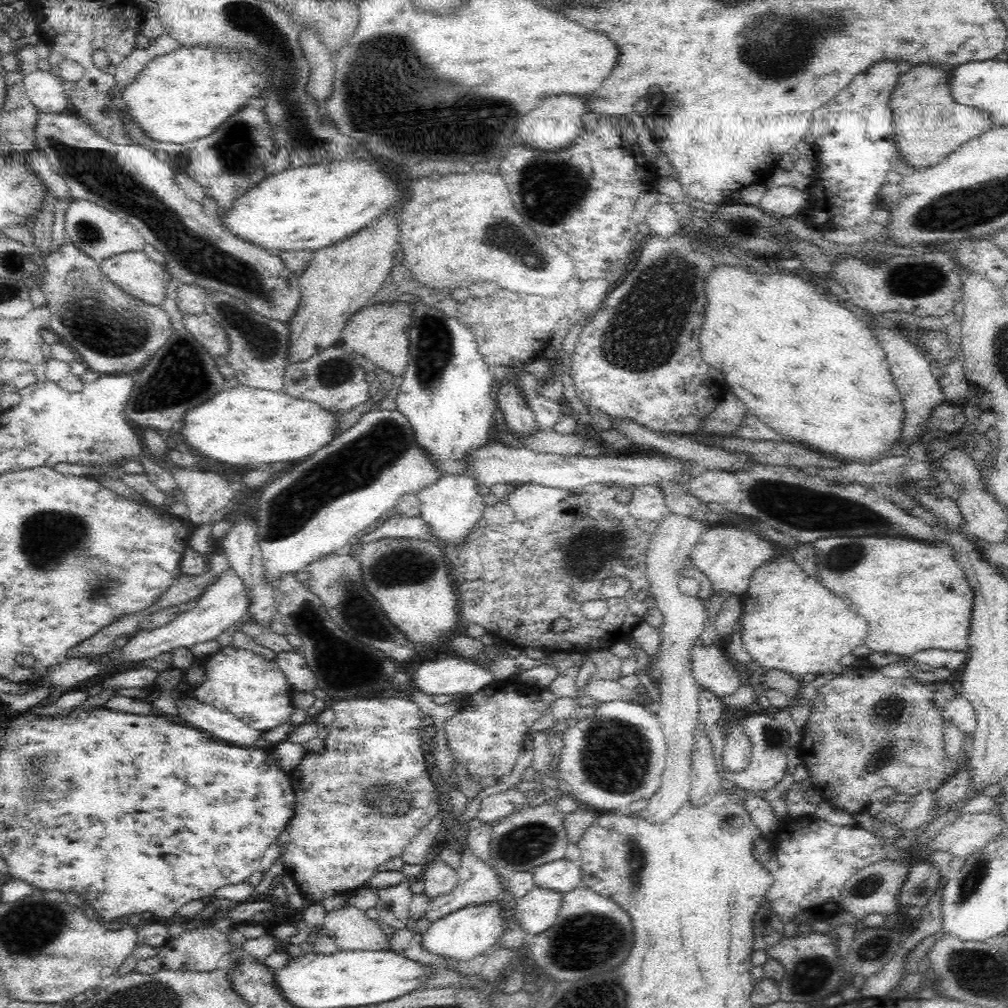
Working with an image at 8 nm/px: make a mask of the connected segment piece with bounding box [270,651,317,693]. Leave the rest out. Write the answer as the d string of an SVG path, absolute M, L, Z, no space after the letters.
M300 651L278 652L270 656L274 658L277 666L282 669L294 692L312 693L312 690L317 688L313 672L306 665Z

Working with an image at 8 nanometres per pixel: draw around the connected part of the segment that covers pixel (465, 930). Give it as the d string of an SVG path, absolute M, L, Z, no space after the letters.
M503 902L490 905L471 905L456 912L451 912L446 916L436 920L421 932L421 945L432 952L438 954L450 963L458 961L468 961L484 954L488 948L494 948L502 944L500 941L503 935L504 912L508 910L503 906Z

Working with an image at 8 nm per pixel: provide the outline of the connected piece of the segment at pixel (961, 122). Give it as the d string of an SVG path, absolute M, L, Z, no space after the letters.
M918 66L902 74L889 100L892 108L892 133L900 158L915 171L938 165L962 144L982 136L992 128L989 113L979 108L956 104L951 97L948 70L934 66Z

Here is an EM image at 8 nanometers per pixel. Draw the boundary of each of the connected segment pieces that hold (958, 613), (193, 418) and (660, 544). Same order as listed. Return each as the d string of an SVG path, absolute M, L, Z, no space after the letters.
M861 536L861 537L826 537L812 542L814 547L816 572L815 576L826 589L832 591L834 595L838 595L846 605L850 606L852 612L856 612L858 616L866 618L870 624L868 636L864 640L864 644L874 652L874 656L900 656L900 658L912 658L918 653L918 650L928 650L928 648L940 648L940 650L950 650L951 652L967 651L969 648L969 636L971 632L972 606L974 604L974 593L972 587L964 575L962 567L958 565L954 559L954 551L950 550L950 545L944 540L938 540L933 543L926 541L908 539L906 537L877 537L877 536Z
M236 386L218 392L208 402L188 410L179 431L186 444L201 457L226 462L232 466L292 462L312 456L338 436L336 412L330 412L309 400L287 395L285 392Z
M670 513L666 518L661 520L659 527L656 529L656 534L650 539L649 545L647 546L648 550L645 560L647 569L645 573L650 582L649 592L655 599L655 607L663 615L662 626L657 629L660 631L661 644L657 651L658 654L653 661L654 666L662 672L662 678L654 684L655 695L658 699L654 712L658 717L658 722L663 730L665 743L667 744L665 768L662 774L660 788L658 788L656 794L650 798L650 802L647 803L645 809L640 811L642 818L650 820L650 822L662 822L662 820L668 820L670 816L674 816L674 812L678 812L678 810L682 808L682 804L685 804L685 802L689 800L689 792L691 791L692 780L690 770L693 752L692 746L694 746L694 738L696 738L696 735L694 735L696 722L699 720L699 685L696 683L692 671L690 671L691 651L702 635L702 632L704 632L707 615L703 603L698 598L689 599L684 593L680 592L678 582L683 578L680 570L684 568L686 558L691 556L694 544L696 544L701 533L704 532L708 526L709 525L704 521Z

